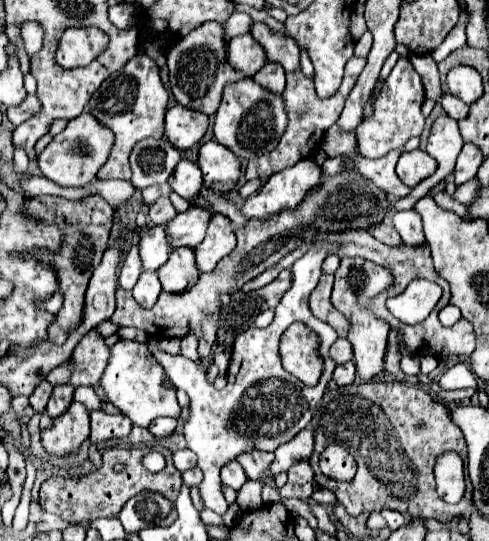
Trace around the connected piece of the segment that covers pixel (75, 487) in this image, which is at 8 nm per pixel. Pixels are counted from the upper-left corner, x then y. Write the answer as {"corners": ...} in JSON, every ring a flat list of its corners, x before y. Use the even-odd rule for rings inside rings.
{"corners":[[156,446,156,452,160,452,166,458,166,468,162,472,148,472,142,466,142,456,146,452,150,452,150,448,132,448,132,450,124,450,124,448,110,448,104,450,104,464,100,470,78,478,78,480,64,480,64,478,50,478,45,481,39,491,39,503,41,507,50,513,58,515,62,520,66,520,68,524,88,524,96,518,114,518,120,508,136,494,140,492,160,492,162,496,168,496,168,500,176,500,180,486,182,486,182,478,180,472,174,468,172,464,172,452,164,446],[116,462,126,464,126,470,116,474,112,470,112,466],[132,474,132,476,130,476]]}

